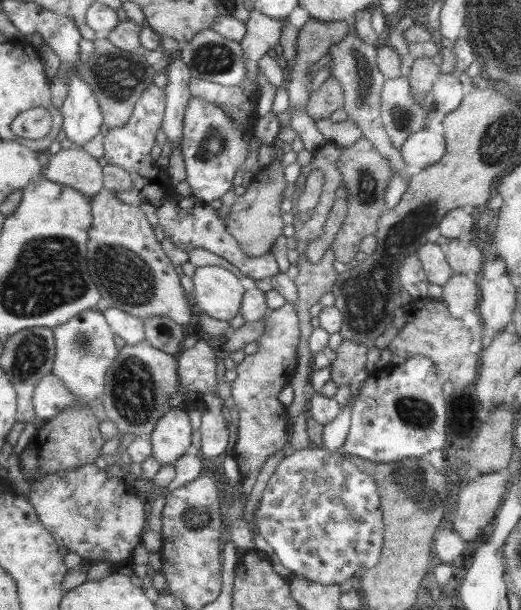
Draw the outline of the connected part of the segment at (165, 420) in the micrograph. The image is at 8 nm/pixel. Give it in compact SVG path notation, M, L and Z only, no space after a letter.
M171 409L159 419L151 434L151 455L162 465L172 465L184 453L192 452L192 426L183 411Z

